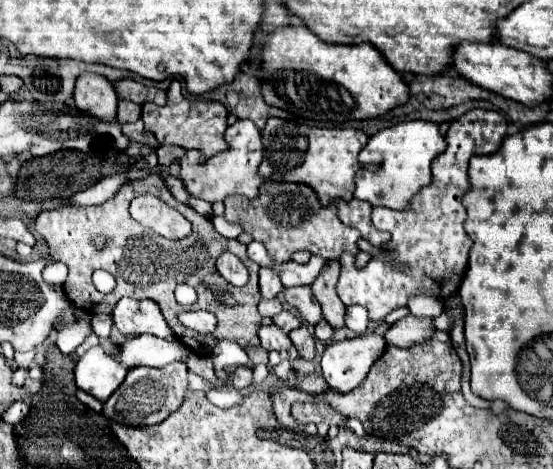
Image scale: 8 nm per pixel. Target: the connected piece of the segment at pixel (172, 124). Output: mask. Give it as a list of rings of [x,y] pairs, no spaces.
[[[172,81],[168,89],[168,103],[164,107],[154,103],[142,105],[142,121],[146,131],[152,131],[162,145],[178,145],[182,149],[200,149],[204,159],[214,157],[220,151],[228,149],[228,143],[224,139],[224,131],[228,127],[226,123],[228,111],[220,101],[188,101],[180,93],[180,83]]]

